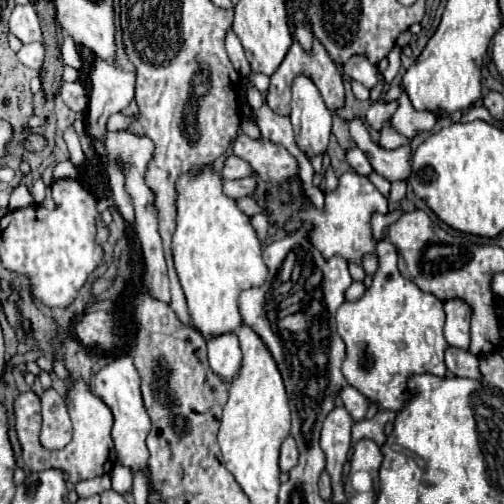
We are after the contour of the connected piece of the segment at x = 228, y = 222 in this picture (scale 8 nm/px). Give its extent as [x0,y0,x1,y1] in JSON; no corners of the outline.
[173,167,267,337]

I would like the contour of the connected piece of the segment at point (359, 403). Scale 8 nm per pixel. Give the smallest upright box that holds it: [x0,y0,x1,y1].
[339,385,369,421]

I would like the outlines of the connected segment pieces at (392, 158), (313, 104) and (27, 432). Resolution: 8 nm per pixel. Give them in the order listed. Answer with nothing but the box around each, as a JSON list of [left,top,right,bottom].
[[349,117,411,181],[291,75,333,157],[15,377,117,483]]

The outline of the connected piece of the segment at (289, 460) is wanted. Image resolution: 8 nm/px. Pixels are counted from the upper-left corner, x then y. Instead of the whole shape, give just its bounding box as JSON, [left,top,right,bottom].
[279,435,297,473]

